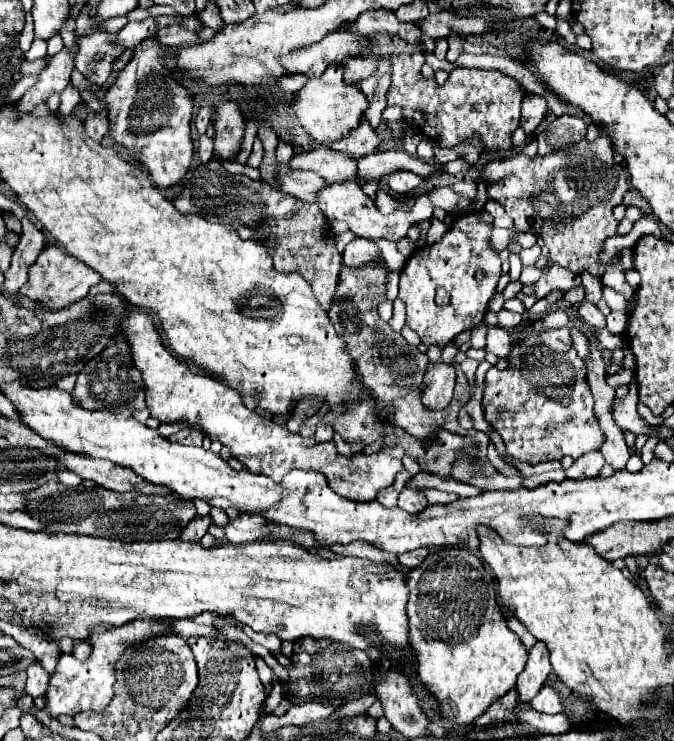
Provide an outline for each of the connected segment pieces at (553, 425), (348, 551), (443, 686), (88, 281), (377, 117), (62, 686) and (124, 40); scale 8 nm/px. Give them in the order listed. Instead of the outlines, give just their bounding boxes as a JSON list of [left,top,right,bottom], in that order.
[[482,327,606,465],[328,541,399,564],[406,549,528,725],[18,247,102,311],[360,57,390,129],[44,619,170,719],[116,17,158,47]]

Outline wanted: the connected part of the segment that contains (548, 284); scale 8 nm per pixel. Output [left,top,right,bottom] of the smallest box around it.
[536,263,580,297]

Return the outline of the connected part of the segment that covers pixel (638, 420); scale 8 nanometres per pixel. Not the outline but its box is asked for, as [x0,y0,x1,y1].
[612,379,652,435]

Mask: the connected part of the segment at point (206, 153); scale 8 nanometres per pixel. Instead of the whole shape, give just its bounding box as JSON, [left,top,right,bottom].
[198,135,212,163]

